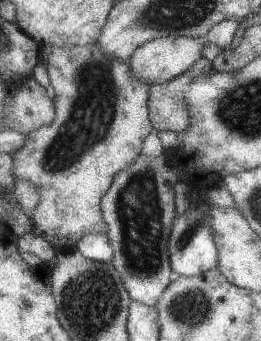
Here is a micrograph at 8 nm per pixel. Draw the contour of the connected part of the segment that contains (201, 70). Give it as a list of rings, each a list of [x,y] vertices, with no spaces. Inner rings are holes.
[[[201,57],[186,73],[171,79],[170,81],[159,82],[150,85],[150,119],[152,128],[158,131],[173,131],[181,134],[191,126],[190,113],[186,105],[186,91],[188,86],[199,76],[207,76],[213,73],[216,68],[214,63]]]

